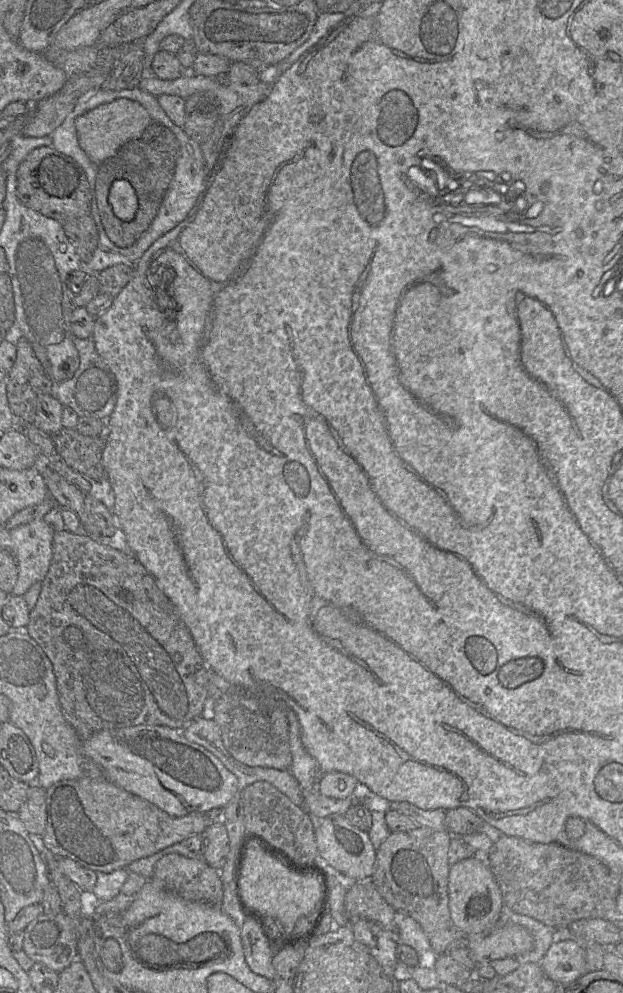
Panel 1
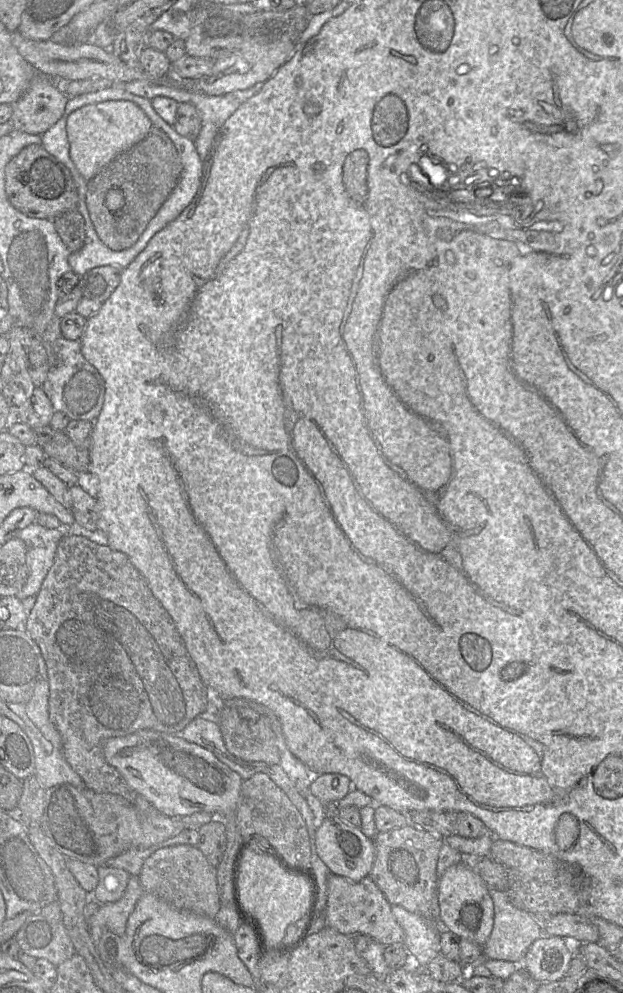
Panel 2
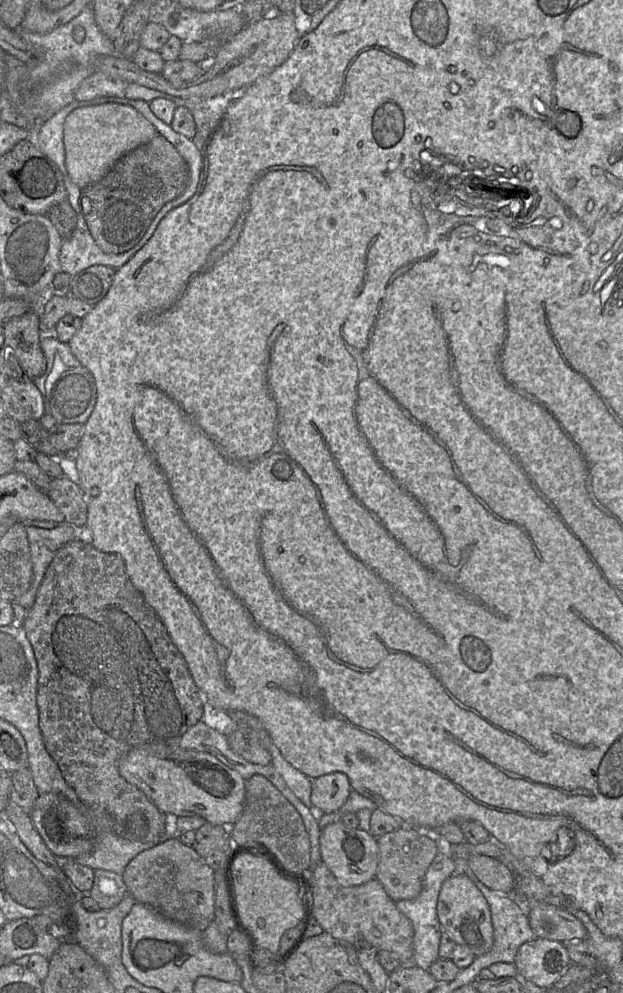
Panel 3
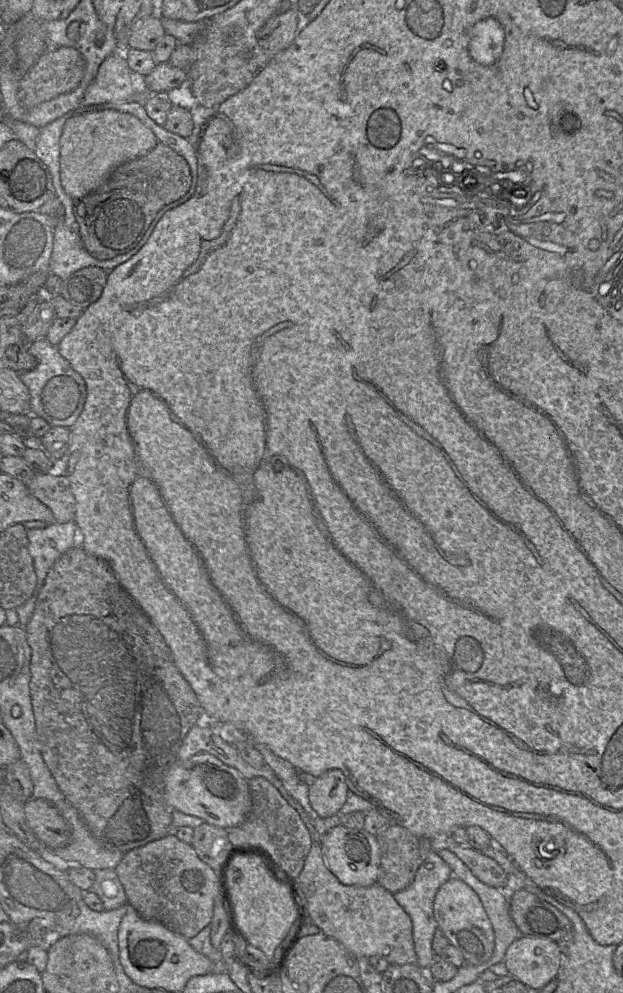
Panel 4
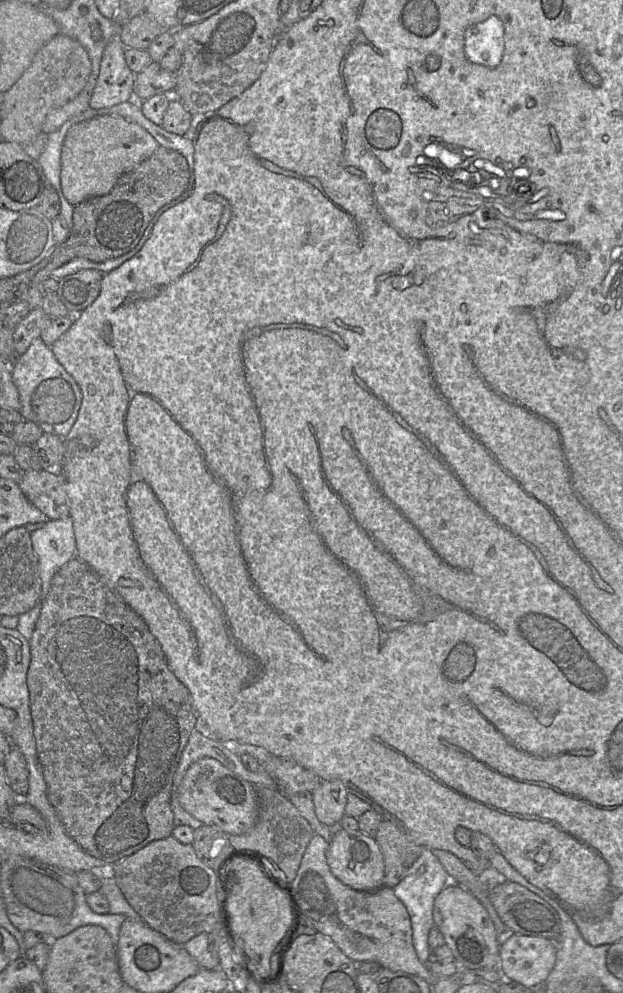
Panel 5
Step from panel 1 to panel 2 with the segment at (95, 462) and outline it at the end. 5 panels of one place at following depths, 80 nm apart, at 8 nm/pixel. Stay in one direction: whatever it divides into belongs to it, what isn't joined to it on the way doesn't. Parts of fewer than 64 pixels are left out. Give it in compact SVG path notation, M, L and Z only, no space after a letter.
M50 426L33 429L37 446L46 457L54 459L74 473L88 472L90 467L90 451L76 446L64 431L57 431Z

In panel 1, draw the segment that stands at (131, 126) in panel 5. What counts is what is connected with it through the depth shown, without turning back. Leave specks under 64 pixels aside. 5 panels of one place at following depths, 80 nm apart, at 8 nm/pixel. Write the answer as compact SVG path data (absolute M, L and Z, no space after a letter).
M121 98L78 116L75 128L80 148L96 165L113 156L129 141L139 138L146 127L153 122L146 109L136 101Z

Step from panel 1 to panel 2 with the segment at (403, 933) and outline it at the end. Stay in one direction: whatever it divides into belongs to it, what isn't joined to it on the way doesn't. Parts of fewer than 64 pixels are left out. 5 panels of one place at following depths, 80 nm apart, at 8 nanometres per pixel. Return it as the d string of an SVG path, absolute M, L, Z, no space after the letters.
M391 905L392 914L404 931L404 945L412 963L418 968L425 968L440 954L440 921L429 920L409 912L401 906Z

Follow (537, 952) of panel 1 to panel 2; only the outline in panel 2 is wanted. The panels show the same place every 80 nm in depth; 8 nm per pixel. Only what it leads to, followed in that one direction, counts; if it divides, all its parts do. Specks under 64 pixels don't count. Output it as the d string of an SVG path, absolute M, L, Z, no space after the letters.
M489 889L494 906L494 924L492 932L482 946L485 960L504 960L520 964L531 944L544 936L539 922L528 912L513 906L504 891Z

